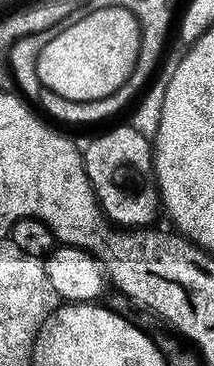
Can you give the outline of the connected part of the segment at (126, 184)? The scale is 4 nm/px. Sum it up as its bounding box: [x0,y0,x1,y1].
[84,124,160,228]

